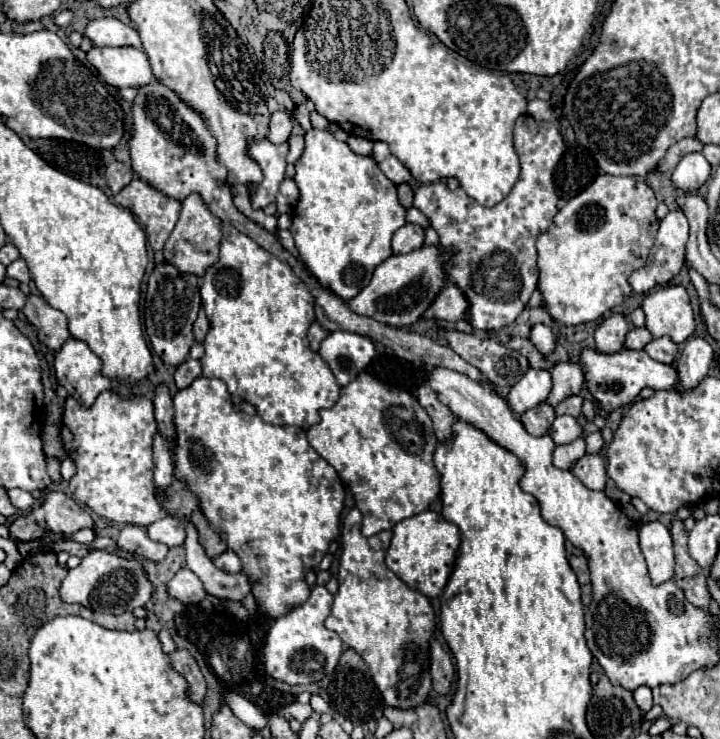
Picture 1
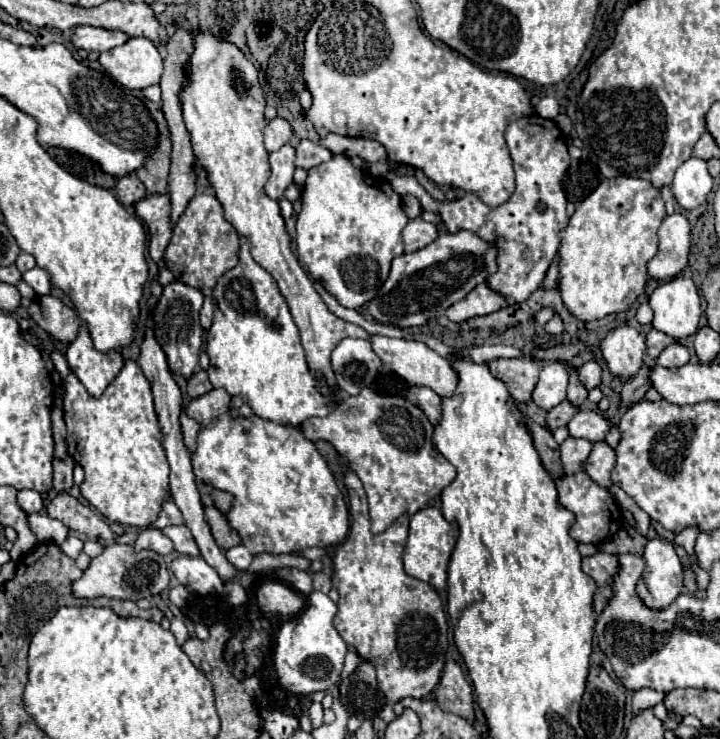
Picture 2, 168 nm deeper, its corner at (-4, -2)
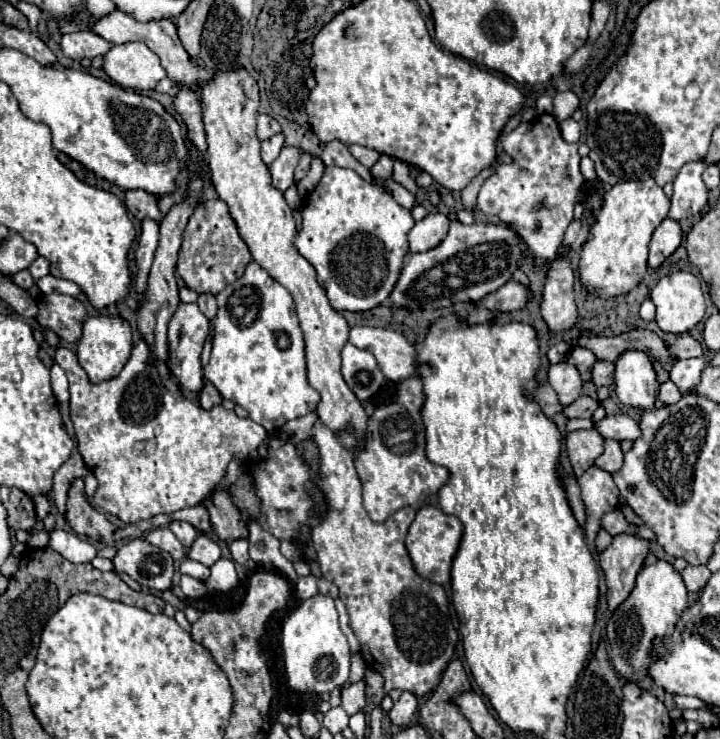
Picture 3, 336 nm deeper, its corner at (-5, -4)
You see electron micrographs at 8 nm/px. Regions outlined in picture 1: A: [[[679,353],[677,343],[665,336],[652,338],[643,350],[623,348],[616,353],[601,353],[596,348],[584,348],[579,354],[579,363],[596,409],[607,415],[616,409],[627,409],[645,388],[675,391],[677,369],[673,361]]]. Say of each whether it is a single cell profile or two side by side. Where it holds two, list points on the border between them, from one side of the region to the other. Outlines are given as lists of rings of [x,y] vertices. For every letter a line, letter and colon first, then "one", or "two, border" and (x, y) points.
A: two, border (643, 350), (656, 360), (672, 364)

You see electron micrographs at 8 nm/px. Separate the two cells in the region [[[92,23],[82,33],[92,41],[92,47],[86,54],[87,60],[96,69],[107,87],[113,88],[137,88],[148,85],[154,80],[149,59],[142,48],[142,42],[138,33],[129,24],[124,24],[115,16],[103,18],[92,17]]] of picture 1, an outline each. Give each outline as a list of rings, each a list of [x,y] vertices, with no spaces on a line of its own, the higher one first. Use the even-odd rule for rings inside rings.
[[[115,16],[92,17],[92,23],[82,33],[95,47],[135,47],[143,50],[138,33],[129,24],[124,24]]]
[[[94,46],[85,54],[107,87],[137,88],[155,78],[144,50]]]

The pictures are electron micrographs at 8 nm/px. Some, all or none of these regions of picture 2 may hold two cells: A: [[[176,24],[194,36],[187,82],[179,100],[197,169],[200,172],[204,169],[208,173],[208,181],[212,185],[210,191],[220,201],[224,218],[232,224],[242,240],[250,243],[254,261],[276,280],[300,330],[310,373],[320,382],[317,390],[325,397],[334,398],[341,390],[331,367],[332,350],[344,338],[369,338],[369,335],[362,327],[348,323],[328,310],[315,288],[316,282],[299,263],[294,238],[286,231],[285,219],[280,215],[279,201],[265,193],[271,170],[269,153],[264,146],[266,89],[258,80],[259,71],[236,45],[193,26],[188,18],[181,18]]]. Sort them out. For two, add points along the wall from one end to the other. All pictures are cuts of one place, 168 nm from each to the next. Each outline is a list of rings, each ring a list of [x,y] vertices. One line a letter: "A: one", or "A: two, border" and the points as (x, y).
A: one

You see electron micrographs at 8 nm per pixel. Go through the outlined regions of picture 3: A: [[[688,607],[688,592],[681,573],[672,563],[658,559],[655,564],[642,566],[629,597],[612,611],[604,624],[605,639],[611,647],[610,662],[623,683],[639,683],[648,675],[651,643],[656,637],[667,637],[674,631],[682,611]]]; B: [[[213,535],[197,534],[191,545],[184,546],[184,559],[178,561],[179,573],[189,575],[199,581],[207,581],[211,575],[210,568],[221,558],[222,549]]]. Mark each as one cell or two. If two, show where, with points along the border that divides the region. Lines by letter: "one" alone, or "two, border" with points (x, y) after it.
A: one
B: two, border (185, 556), (198, 560), (210, 567)

